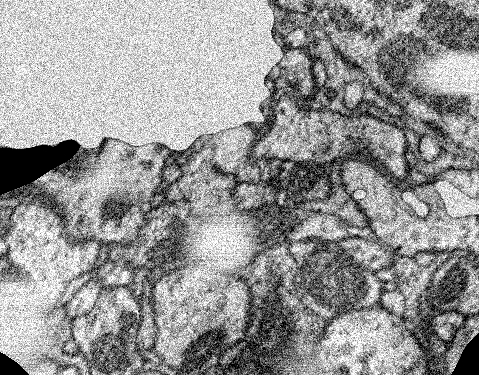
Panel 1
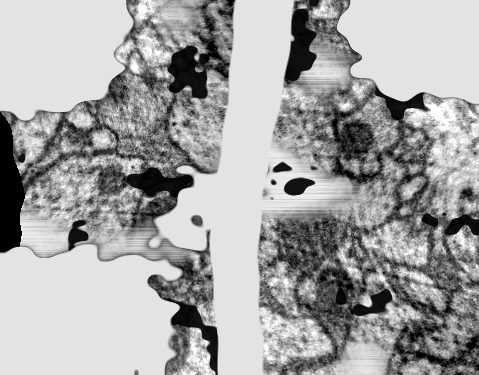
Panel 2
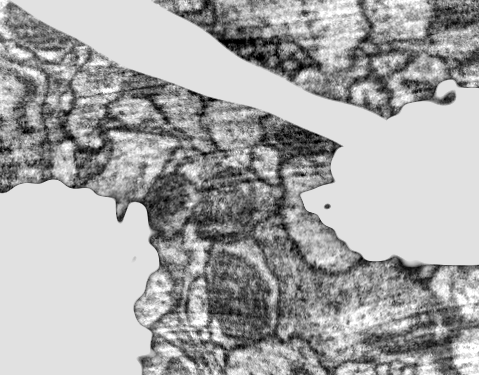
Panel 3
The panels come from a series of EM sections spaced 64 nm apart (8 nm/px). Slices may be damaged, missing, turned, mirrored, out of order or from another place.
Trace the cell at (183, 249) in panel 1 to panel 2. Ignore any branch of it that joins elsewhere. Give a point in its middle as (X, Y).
(367, 135)

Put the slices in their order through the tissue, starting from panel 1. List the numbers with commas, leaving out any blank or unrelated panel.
1, 3, 2

